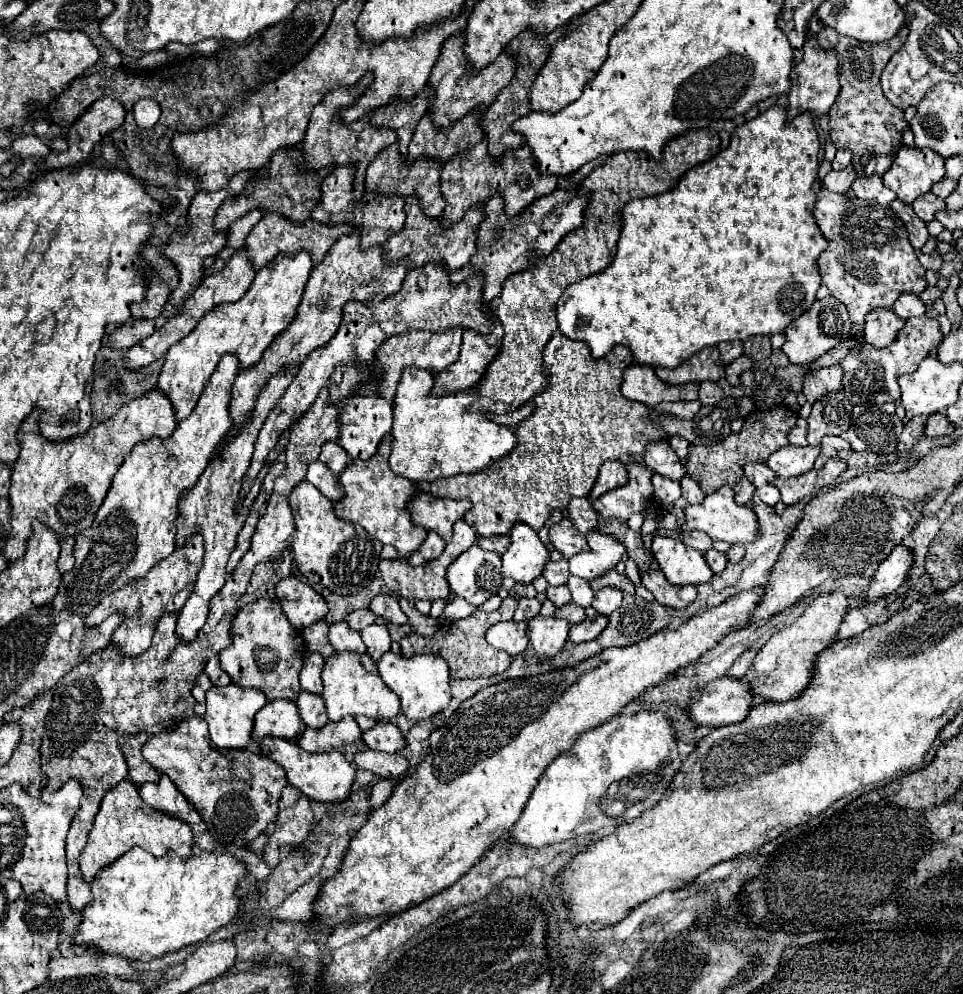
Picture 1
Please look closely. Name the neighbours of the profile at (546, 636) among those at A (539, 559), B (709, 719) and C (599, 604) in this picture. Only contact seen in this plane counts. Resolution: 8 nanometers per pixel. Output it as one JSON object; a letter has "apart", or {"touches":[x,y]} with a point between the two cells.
{"A":"apart","B":"apart","C":"apart"}

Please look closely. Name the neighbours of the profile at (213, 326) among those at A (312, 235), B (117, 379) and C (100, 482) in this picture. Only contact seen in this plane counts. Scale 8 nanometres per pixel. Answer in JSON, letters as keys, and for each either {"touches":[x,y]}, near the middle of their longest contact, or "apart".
{"A":{"touches":[290,257]},"B":{"touches":[159,373]},"C":{"touches":[169,402]}}

